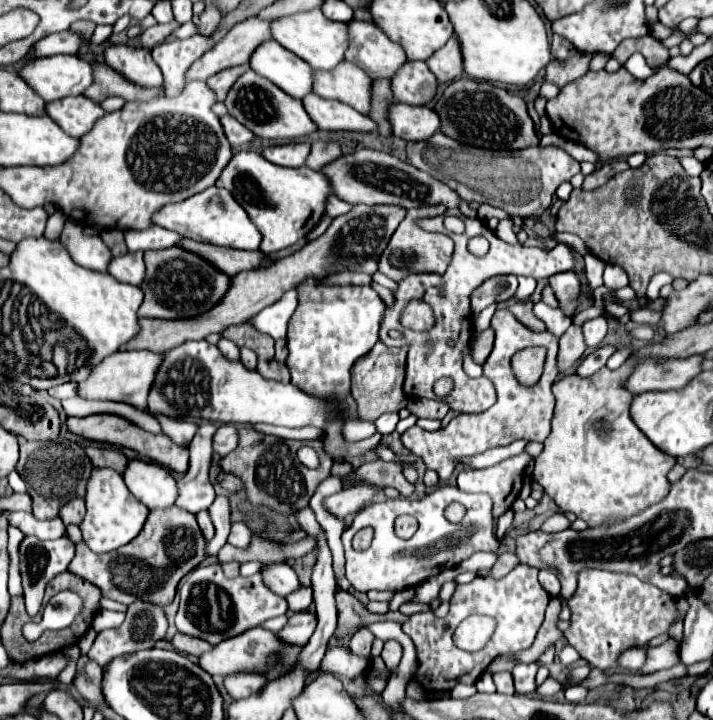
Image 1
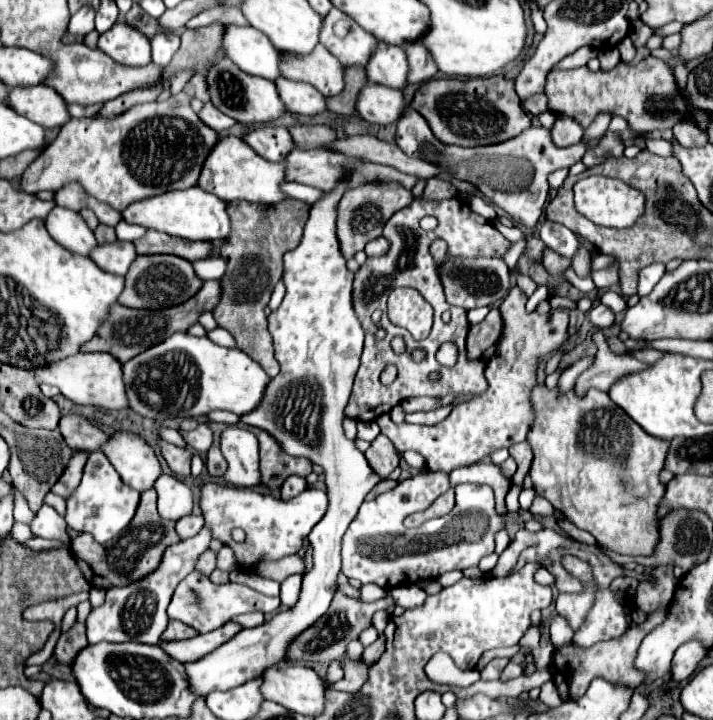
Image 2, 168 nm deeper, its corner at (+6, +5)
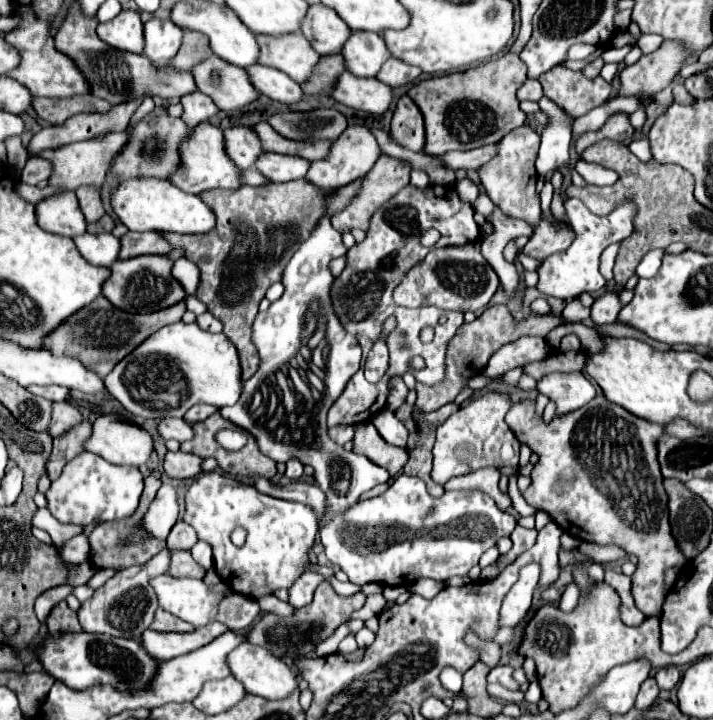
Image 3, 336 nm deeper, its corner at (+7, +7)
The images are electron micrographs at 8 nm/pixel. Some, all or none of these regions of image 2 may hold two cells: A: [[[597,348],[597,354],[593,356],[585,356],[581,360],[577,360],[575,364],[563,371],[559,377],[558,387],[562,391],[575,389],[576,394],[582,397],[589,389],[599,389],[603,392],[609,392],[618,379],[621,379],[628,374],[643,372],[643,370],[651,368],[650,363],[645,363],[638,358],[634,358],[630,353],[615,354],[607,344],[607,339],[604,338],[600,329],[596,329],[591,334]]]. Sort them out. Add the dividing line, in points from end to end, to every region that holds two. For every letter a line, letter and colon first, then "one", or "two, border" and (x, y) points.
A: two, border (594, 358), (593, 362), (576, 378), (573, 385), (574, 388)

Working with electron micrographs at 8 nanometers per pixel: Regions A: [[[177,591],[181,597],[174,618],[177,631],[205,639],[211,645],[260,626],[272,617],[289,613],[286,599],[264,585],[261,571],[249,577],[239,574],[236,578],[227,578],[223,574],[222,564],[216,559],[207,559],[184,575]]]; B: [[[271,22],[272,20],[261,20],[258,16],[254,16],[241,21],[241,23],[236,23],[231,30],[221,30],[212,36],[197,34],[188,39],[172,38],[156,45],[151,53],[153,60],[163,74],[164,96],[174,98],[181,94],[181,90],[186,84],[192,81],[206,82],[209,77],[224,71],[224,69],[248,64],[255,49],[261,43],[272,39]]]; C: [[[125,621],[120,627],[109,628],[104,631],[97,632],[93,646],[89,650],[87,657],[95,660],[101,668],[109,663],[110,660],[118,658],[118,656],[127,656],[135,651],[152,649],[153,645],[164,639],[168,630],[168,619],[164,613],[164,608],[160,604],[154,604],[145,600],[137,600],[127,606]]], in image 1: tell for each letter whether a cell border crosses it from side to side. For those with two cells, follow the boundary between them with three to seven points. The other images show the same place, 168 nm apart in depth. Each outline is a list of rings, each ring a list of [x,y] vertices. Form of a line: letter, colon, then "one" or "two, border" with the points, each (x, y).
A: one
B: two, border (228, 30), (188, 67), (184, 73), (185, 84)
C: one

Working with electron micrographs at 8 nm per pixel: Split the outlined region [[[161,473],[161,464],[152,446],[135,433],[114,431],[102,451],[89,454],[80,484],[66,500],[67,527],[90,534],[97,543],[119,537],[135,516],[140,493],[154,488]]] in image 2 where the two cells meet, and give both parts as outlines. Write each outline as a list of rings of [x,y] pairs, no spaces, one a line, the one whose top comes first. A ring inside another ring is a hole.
[[[114,431],[108,442],[103,444],[102,452],[107,456],[111,465],[115,467],[124,485],[130,486],[137,492],[144,493],[150,488],[154,488],[155,481],[161,476],[161,464],[154,448],[135,433]]]
[[[96,451],[89,454],[80,484],[66,500],[64,518],[70,529],[90,534],[97,543],[110,542],[113,538],[119,537],[130,525],[139,507],[139,501],[140,492],[124,485],[107,456],[102,451]]]

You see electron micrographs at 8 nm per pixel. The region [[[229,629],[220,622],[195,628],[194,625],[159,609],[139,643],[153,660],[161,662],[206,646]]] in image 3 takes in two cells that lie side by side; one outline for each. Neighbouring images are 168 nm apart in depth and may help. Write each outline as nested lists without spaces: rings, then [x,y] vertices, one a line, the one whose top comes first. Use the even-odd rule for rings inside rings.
[[[159,609],[157,613],[154,613],[154,620],[150,623],[149,629],[161,633],[187,633],[193,632],[195,627],[189,622],[181,620],[180,618],[170,614],[170,612]]]
[[[215,621],[206,624],[206,627],[195,628],[193,632],[187,633],[161,633],[146,629],[139,643],[153,660],[161,662],[206,646],[228,630],[227,626]]]

